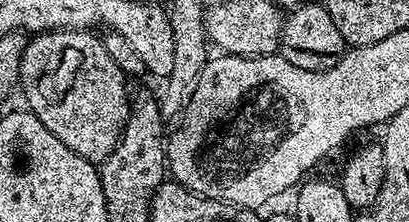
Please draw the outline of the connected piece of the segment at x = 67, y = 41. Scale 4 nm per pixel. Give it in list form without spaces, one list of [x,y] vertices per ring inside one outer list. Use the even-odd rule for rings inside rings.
[[[54,29],[48,32],[38,32],[28,42],[25,54],[22,56],[20,88],[25,88],[25,97],[29,100],[28,108],[71,151],[83,155],[83,159],[100,163],[111,155],[111,151],[119,143],[121,133],[129,118],[131,104],[131,89],[125,86],[127,74],[121,70],[107,55],[104,40],[97,33],[84,29]]]

